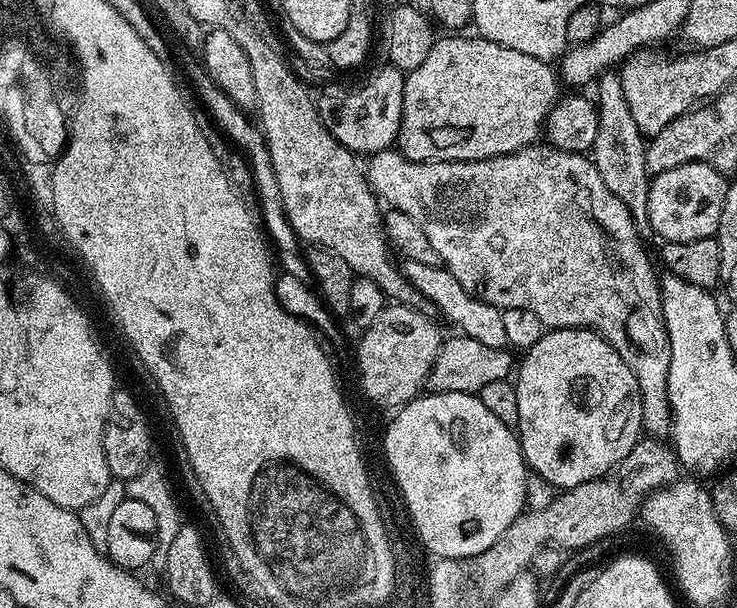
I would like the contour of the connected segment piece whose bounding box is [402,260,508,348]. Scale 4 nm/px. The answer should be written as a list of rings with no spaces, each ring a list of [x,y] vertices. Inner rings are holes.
[[[404,260],[402,271],[404,277],[414,286],[414,290],[418,290],[425,301],[429,300],[456,327],[453,329],[459,330],[463,335],[474,338],[478,342],[483,342],[486,346],[508,348],[501,309],[486,303],[485,300],[479,300],[476,296],[471,296],[462,286],[462,282],[458,282],[458,278],[454,278],[454,274],[450,274],[447,268],[426,266],[422,262]]]

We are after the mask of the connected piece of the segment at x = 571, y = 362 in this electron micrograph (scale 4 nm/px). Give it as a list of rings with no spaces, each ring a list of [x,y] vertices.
[[[591,328],[545,331],[544,336],[527,348],[523,356],[524,361],[521,364],[519,361],[514,383],[518,394],[516,428],[525,464],[556,490],[582,486],[582,482],[609,475],[641,439],[644,426],[640,387],[630,366],[626,366],[624,359],[605,342],[603,336]]]

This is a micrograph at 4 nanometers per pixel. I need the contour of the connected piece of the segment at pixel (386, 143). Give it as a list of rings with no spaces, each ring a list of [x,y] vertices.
[[[383,67],[353,92],[332,88],[324,97],[319,97],[320,117],[326,130],[330,130],[336,141],[349,148],[353,154],[386,152],[397,143],[404,105],[405,73],[399,68]]]

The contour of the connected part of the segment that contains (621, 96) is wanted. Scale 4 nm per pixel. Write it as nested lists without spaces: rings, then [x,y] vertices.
[[[608,69],[600,75],[595,88],[599,126],[590,153],[591,159],[598,172],[602,174],[602,182],[630,210],[632,221],[635,222],[641,237],[646,238],[653,233],[652,223],[649,222],[651,177],[646,166],[646,138],[630,113],[619,71]]]

